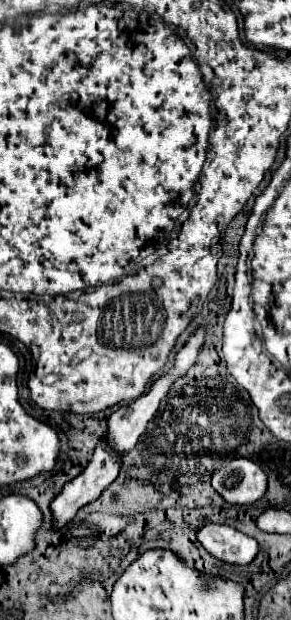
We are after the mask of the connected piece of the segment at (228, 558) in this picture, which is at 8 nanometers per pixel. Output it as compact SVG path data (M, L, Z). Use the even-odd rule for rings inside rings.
M209 523L197 531L197 541L219 561L247 565L257 555L257 541L229 525Z

